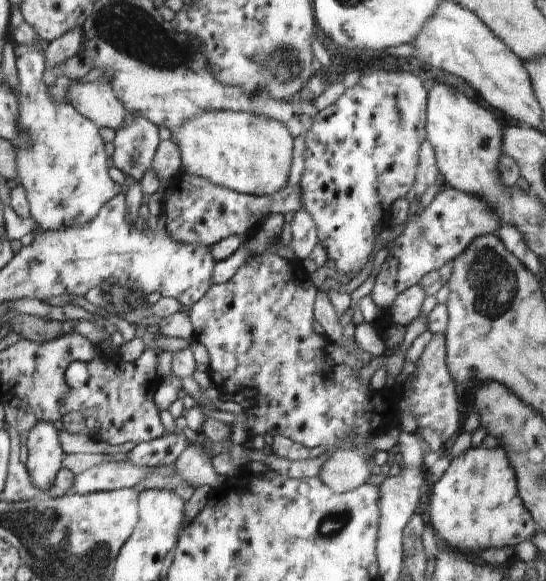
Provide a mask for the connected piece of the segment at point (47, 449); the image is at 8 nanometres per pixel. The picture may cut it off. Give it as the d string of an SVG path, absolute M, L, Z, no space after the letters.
M38 421L28 434L28 457L24 465L29 471L32 483L41 491L53 486L65 458L58 432L53 423Z

